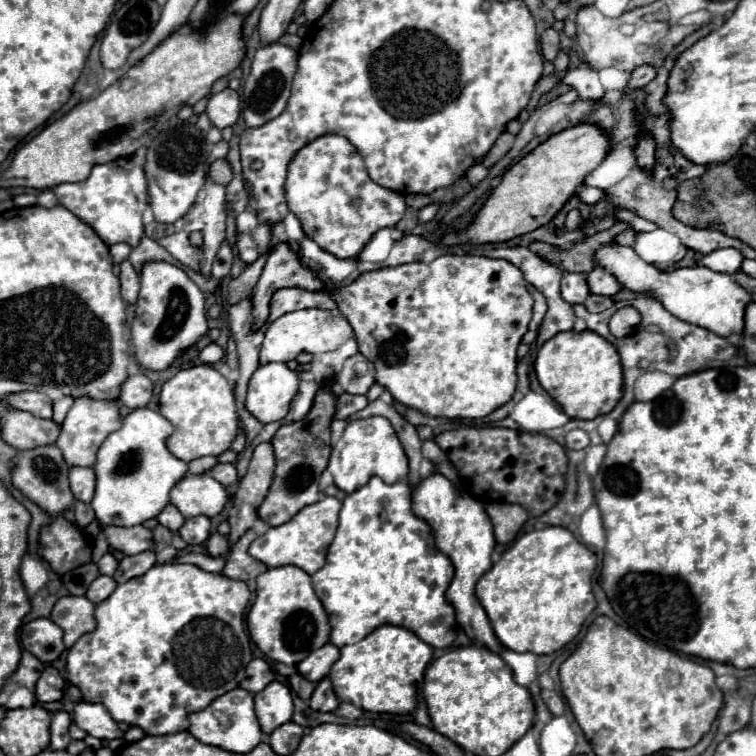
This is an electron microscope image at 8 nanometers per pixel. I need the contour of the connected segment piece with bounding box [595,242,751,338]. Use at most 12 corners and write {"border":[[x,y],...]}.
{"border":[[631,246],[595,264],[625,290],[723,338],[741,334],[751,294],[705,266],[659,270]]}

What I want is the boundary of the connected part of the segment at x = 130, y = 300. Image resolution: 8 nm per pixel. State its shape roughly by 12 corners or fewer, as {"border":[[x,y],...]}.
{"border":[[127,260],[121,262],[121,298],[135,304],[139,276]]}

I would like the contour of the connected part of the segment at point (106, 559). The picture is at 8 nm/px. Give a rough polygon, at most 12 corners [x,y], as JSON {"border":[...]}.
{"border":[[107,552],[97,567],[100,574],[113,576],[119,564]]}

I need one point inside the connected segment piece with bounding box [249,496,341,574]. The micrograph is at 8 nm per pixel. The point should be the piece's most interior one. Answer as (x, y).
(303, 541)

